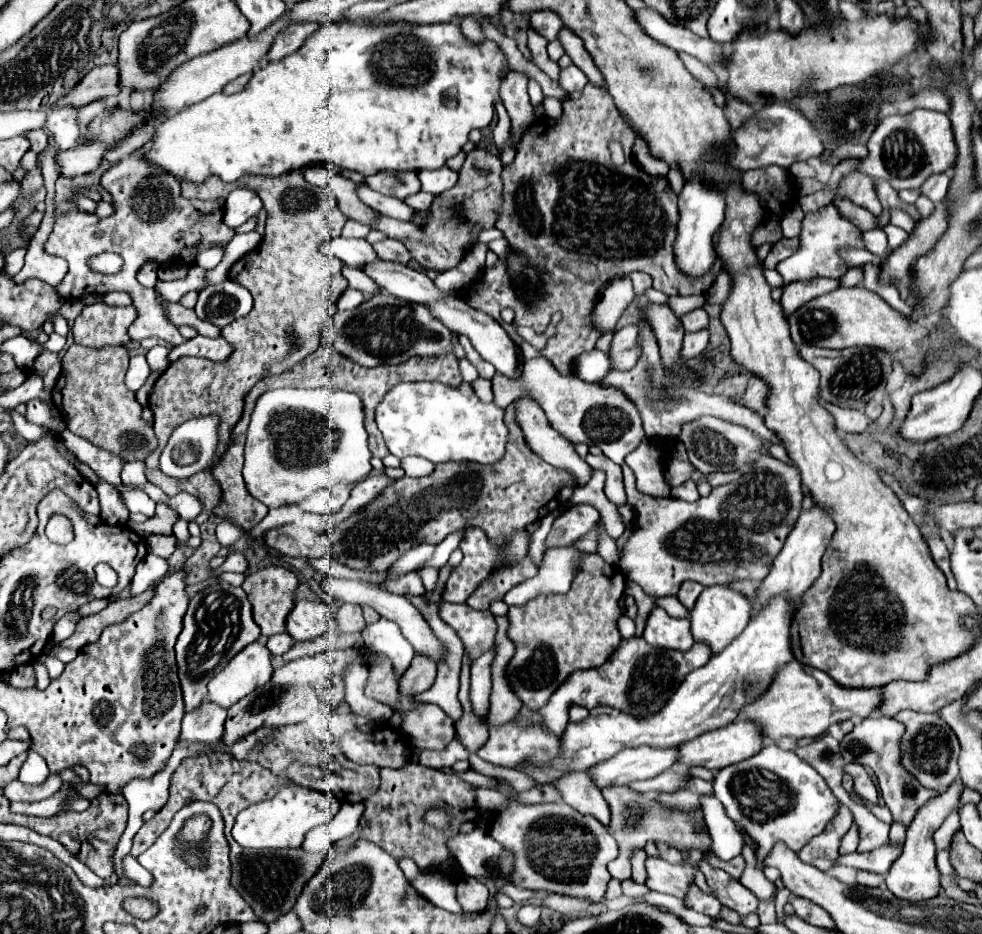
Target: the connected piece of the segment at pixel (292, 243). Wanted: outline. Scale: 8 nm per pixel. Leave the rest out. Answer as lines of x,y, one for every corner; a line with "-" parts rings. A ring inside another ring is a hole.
286,172
284,176
242,176
236,182
222,182
218,176
206,178
202,184
190,180
182,182
182,192
188,198
212,200
226,198
232,188
252,188
260,194
264,210
268,212
266,234
260,246
244,254
228,272
228,278
250,290
254,308
248,316
234,320
222,328
224,338
234,346
232,356
226,362
208,362
202,358
178,358
156,380
156,388
150,396
150,408
154,412
154,432
158,446
144,460
148,468
158,468
158,458
168,442
168,436
184,420
196,416
208,416
220,412
224,416
224,440
220,442
220,454
226,452
230,430
242,416
242,404
248,390
268,374
280,374
290,370
296,362
302,362
320,346
320,334
326,322
330,322
330,308
338,296
348,288
348,280
342,276
342,262
322,256
318,250
320,240
338,236
346,216
340,212
336,200
318,188
308,184
300,172

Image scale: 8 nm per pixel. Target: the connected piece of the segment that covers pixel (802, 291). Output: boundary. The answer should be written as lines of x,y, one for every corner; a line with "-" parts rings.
816,278
816,280
808,280
808,282
796,282
796,284
786,284
782,300
780,300
784,316
788,318
792,312
796,312
806,302
810,302
810,300
822,296
822,294
828,294
828,292
832,292
836,288
838,288
838,280
824,280
824,278

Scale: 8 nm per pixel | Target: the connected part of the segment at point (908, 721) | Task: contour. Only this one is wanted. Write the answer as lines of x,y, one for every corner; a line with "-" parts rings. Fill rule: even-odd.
904,710
898,712
894,720
906,726
900,738
900,764
906,768
906,772
910,772
924,788
936,788
936,790
948,788
952,780
958,778
960,744
956,740
956,734
936,714
920,714

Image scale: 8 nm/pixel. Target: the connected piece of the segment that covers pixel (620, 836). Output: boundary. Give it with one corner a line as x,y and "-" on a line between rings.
608,786
602,790
602,796
606,798
606,802
610,804
612,810
612,822
610,822
610,832
612,836
618,840
620,846
620,856
608,864
608,872
612,874
612,878
616,880
628,880
630,878
630,852
632,848
644,848
644,844
648,840
654,842
666,842
682,852
698,848
704,854
710,852
710,834
708,832
696,832
694,822
702,820
702,810
694,812
694,814
680,814
680,812
670,812
664,810
656,800
652,798
644,798
638,792
632,792
626,786

